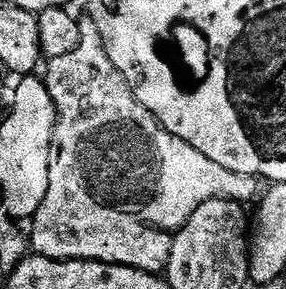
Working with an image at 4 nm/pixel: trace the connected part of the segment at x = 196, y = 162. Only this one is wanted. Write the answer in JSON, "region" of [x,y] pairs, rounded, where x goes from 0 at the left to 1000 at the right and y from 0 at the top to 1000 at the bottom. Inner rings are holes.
{"region":[[[318,59],[280,66],[280,152],[273,170],[259,170],[259,183],[231,183],[231,197],[203,197],[199,204],[168,204],[168,260],[161,256],[161,284],[168,291],[168,318],[196,367],[196,446],[189,457],[189,547],[182,581],[175,585],[175,654],[161,654],[161,682],[147,696],[147,709],[133,723],[133,737],[112,747],[105,782],[112,782],[112,813],[105,799],[105,855],[122,879],[161,889],[164,896],[210,896],[241,903],[280,896],[290,903],[318,903],[329,910],[406,910],[416,924],[465,924],[483,938],[521,938],[528,945],[559,945],[584,927],[587,893],[601,872],[601,813],[633,785],[650,779],[657,754],[671,747],[678,730],[699,709],[734,696],[738,689],[808,689],[815,696],[857,696],[892,668],[895,647],[878,616],[825,606],[815,592],[776,585],[776,571],[762,571],[748,557],[734,557],[734,543],[720,543],[706,529],[692,529],[692,516],[678,516],[650,488],[636,488],[619,467],[598,467],[556,419],[524,394],[510,374],[476,346],[476,332],[462,325],[458,301],[427,266],[427,253],[413,253],[406,225],[385,211],[385,197],[364,166],[357,128],[343,114],[343,100],[329,87]],[[448,478],[455,491],[476,495],[476,522],[490,533],[490,550],[476,550],[458,564],[448,550],[388,550],[378,540],[378,519],[392,509],[392,481]]]}

